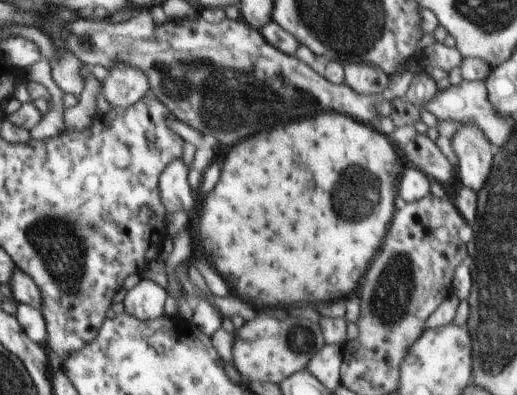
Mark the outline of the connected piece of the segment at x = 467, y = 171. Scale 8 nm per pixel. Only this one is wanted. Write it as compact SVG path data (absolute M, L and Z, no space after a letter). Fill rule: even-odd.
M460 124L452 139L456 154L456 174L462 187L478 192L490 172L493 147L480 128L474 124Z

